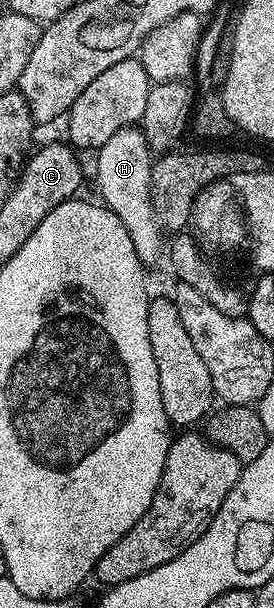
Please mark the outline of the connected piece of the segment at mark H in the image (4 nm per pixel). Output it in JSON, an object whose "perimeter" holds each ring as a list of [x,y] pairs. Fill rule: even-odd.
{"perimeter":[[[130,127],[122,129],[101,148],[96,150],[97,157],[97,189],[101,192],[100,200],[106,209],[111,210],[127,227],[127,235],[131,235],[131,243],[135,243],[135,255],[139,255],[142,265],[152,267],[157,260],[163,257],[163,230],[153,210],[151,199],[151,171],[154,158],[145,136],[140,128]]]}

